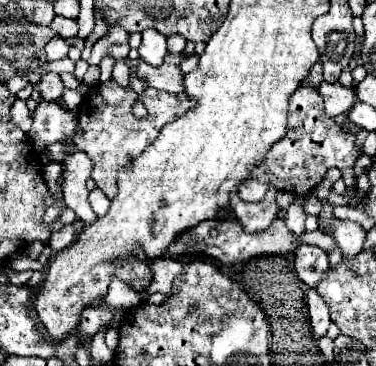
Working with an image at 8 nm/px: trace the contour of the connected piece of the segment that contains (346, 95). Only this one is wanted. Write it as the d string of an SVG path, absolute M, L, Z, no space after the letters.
M323 81L317 87L317 91L325 101L325 113L329 117L337 117L337 115L347 113L357 101L355 99L355 89L353 87L343 87L339 81L335 81L335 83Z

